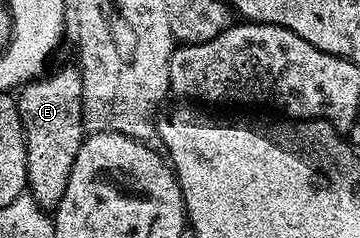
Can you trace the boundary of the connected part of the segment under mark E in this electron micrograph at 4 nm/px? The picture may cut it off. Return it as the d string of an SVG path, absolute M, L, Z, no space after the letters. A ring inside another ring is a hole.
M71 66L52 72L23 84L16 96L26 139L28 194L43 210L57 208L60 198L64 198L72 174L72 162L76 162L76 154L80 154L84 139L81 71Z

